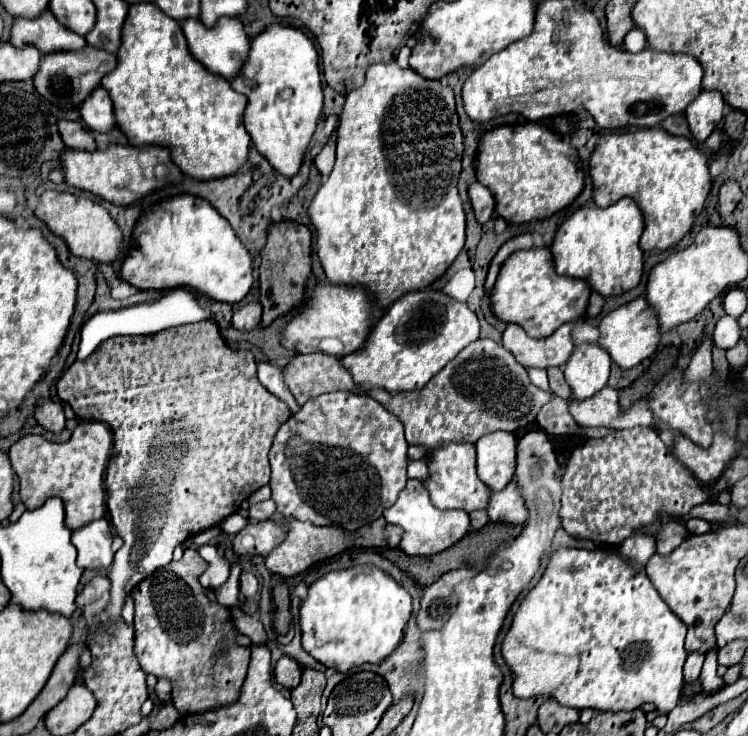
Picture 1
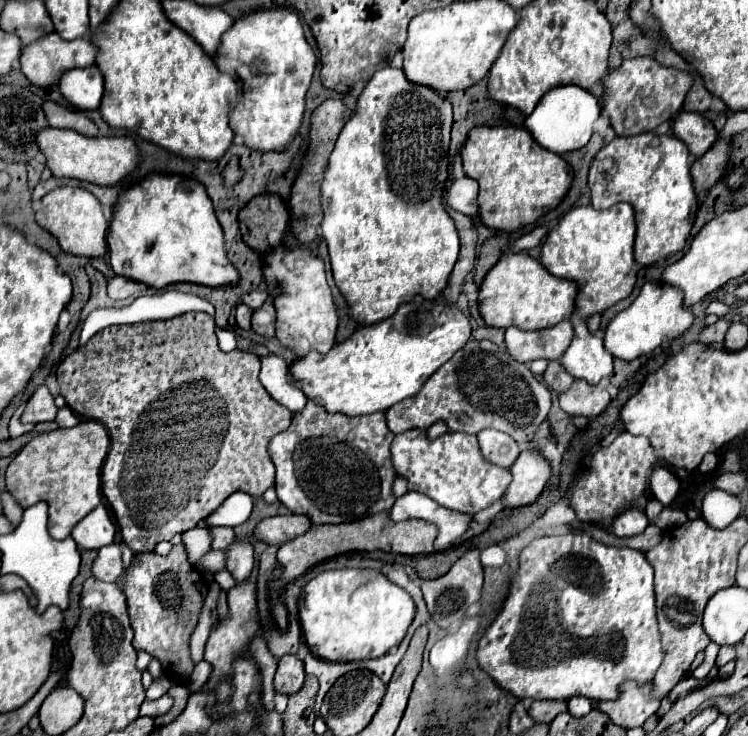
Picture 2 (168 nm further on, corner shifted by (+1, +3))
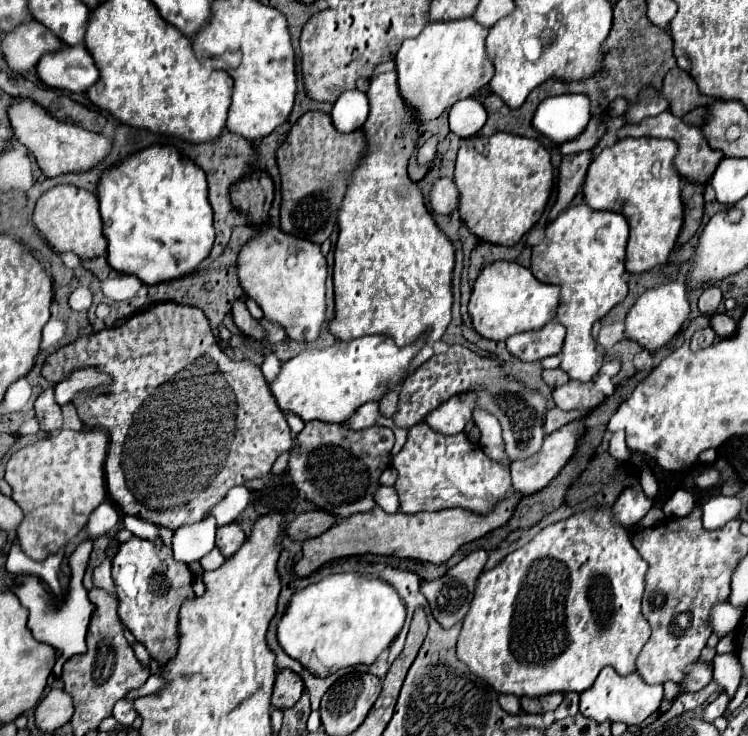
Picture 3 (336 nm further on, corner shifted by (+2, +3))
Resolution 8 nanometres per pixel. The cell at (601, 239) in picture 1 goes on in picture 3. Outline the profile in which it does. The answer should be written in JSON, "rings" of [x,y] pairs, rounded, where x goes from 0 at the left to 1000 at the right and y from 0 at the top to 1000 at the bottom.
{"rings":[[[770,279],[751,287],[733,308],[727,327],[714,336],[711,344],[711,371],[725,385],[738,385],[751,393],[749,417],[743,433],[757,444],[757,463],[749,477],[749,501],[757,504],[765,515],[773,518],[791,518],[799,501],[807,493],[807,482],[799,480],[797,463],[791,458],[791,442],[797,433],[805,433],[821,414],[826,414],[840,398],[840,371],[834,363],[837,349],[837,330],[840,330],[840,300],[834,292],[821,287],[794,287],[786,279]]]}

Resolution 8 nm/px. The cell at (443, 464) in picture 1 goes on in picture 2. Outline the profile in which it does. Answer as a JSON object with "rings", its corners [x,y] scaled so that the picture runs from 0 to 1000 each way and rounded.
{"rings":[[[549,583],[528,591],[523,618],[525,635],[531,645],[544,654],[547,667],[566,670],[590,689],[630,702],[659,681],[667,681],[683,656],[683,640],[654,629],[640,613],[638,594],[624,588],[595,588],[584,596],[574,596],[568,586]]]}

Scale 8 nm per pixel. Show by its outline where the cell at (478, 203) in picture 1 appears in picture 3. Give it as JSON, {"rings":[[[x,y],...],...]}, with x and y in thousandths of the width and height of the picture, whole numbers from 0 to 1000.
{"rings":[[[591,240],[580,249],[580,254],[575,260],[575,279],[583,289],[594,289],[594,292],[602,292],[602,289],[612,287],[615,260],[612,260],[607,243]]]}

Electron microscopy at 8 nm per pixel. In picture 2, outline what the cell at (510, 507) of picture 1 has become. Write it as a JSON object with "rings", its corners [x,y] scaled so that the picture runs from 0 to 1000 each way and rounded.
{"rings":[[[702,607],[683,632],[686,654],[672,673],[678,689],[699,689],[713,683],[737,648],[734,626],[715,607]]]}

